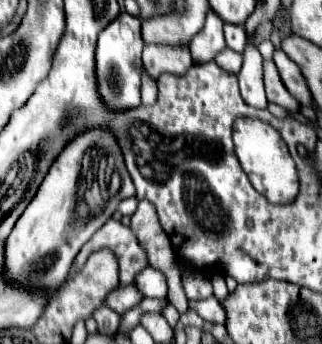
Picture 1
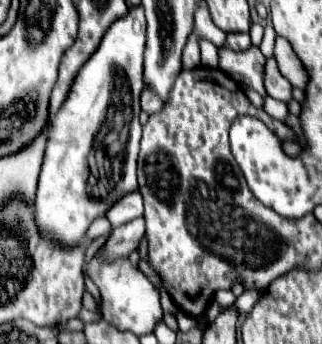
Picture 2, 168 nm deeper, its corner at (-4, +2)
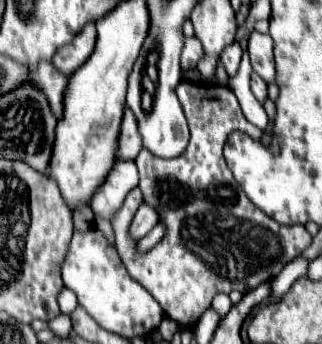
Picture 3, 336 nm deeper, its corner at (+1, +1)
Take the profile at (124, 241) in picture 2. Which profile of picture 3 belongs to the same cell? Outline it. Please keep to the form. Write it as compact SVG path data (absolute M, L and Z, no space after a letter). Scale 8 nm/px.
M141 204L131 226L129 226L129 236L137 242L139 238L143 238L155 224L159 222L159 216L157 216L157 210L151 208L149 204Z

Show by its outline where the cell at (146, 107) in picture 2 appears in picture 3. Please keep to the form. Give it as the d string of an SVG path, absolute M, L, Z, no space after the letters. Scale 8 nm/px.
M125 108L121 132L119 132L117 160L127 160L127 158L133 160L139 150L141 150L141 136L137 132L137 120L133 118L133 112L129 108Z

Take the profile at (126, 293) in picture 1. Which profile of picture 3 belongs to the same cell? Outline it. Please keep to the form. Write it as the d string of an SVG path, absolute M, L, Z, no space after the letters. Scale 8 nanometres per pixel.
M63 288L59 294L59 308L63 314L71 314L77 308L77 296L73 294L73 290Z

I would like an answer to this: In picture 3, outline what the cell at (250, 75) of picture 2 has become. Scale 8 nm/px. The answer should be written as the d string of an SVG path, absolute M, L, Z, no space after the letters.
M185 38L185 48L181 52L181 66L183 66L183 70L197 66L197 62L203 58L203 54L205 52L201 50L201 44L197 42L197 38Z

